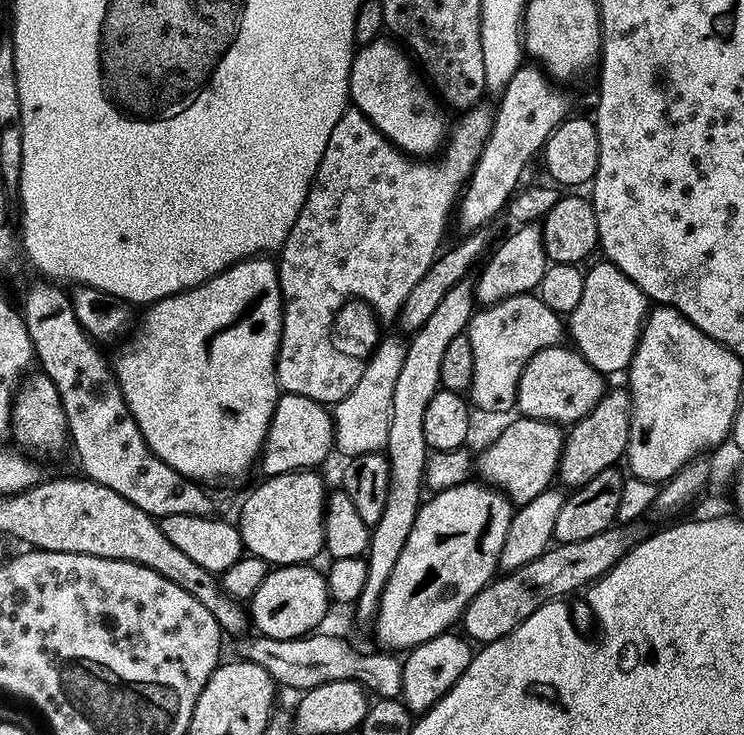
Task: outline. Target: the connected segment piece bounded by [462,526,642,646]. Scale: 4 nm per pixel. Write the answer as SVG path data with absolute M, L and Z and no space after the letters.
M612 526L585 541L553 543L538 558L534 558L534 562L526 562L526 566L513 572L497 575L482 591L474 594L462 617L463 635L480 646L509 636L542 605L549 604L551 600L564 600L571 592L595 584L641 539L642 533L636 526Z

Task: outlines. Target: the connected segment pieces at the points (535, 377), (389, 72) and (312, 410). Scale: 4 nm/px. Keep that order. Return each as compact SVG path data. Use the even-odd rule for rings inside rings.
M557 346L536 352L521 372L517 386L517 409L530 420L550 420L571 426L581 420L606 394L606 376L596 370L575 347Z
M384 39L370 41L353 55L348 79L351 103L401 152L407 152L413 158L431 157L435 153L432 151L436 147L437 151L446 140L441 105L433 89L425 83L421 73L414 67L409 53L399 43Z
M281 395L276 402L276 409L272 415L272 421L268 427L268 437L264 439L262 455L258 460L258 468L264 471L265 477L277 476L283 472L299 472L301 470L312 470L320 464L331 453L334 448L333 439L333 417L329 409L321 401L302 398L301 396Z

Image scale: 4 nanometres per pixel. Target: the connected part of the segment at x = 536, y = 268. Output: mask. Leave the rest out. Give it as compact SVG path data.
M539 223L524 224L509 233L509 236L500 245L498 245L499 243L495 245L496 253L494 253L494 248L491 255L483 261L485 264L484 269L480 272L480 277L475 277L474 296L481 305L487 306L511 296L535 293L539 289L544 272L550 266L544 249L544 229Z

